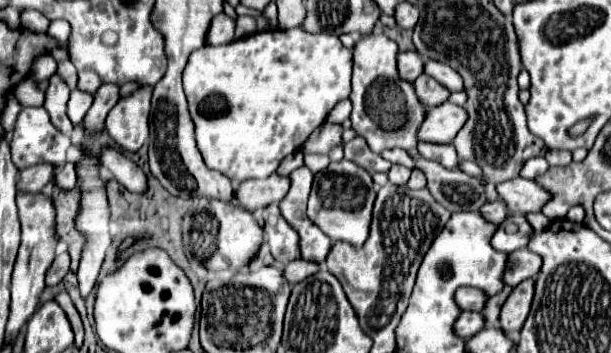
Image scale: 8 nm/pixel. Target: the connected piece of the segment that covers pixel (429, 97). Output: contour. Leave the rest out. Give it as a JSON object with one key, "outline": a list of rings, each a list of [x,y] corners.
{"outline":[[[421,74],[413,82],[413,86],[415,86],[415,94],[417,94],[419,102],[423,102],[423,106],[427,106],[427,108],[439,106],[449,98],[449,90],[445,86],[441,86],[437,80],[433,80],[431,76],[427,76],[427,74]]]}

